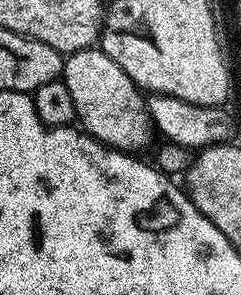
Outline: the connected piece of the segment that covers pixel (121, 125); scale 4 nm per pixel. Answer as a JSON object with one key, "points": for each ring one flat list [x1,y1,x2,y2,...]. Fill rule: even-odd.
{"points":[[101,48,65,55,61,81,66,83,76,104,76,119,81,129,91,138,123,152,142,152,138,150,149,144,152,121,143,91]]}

